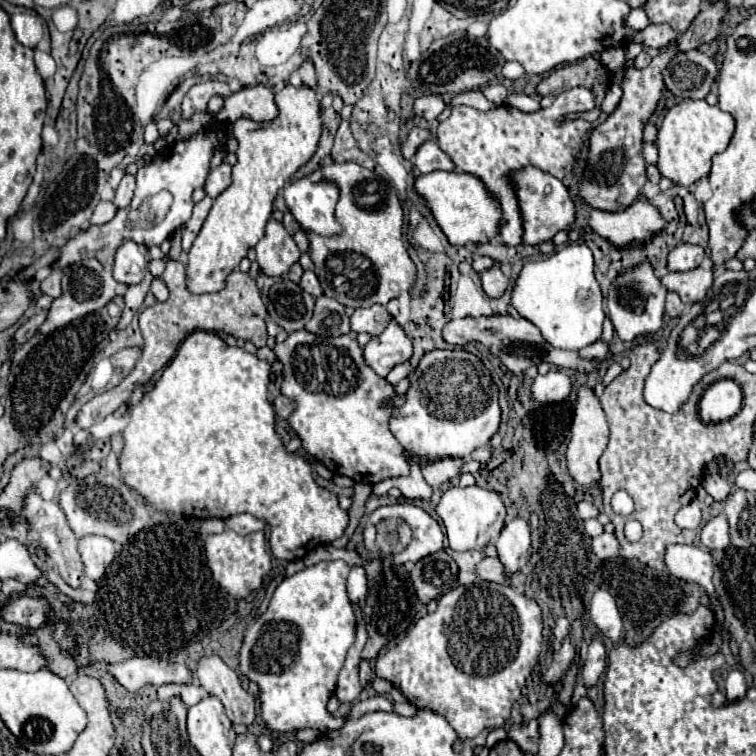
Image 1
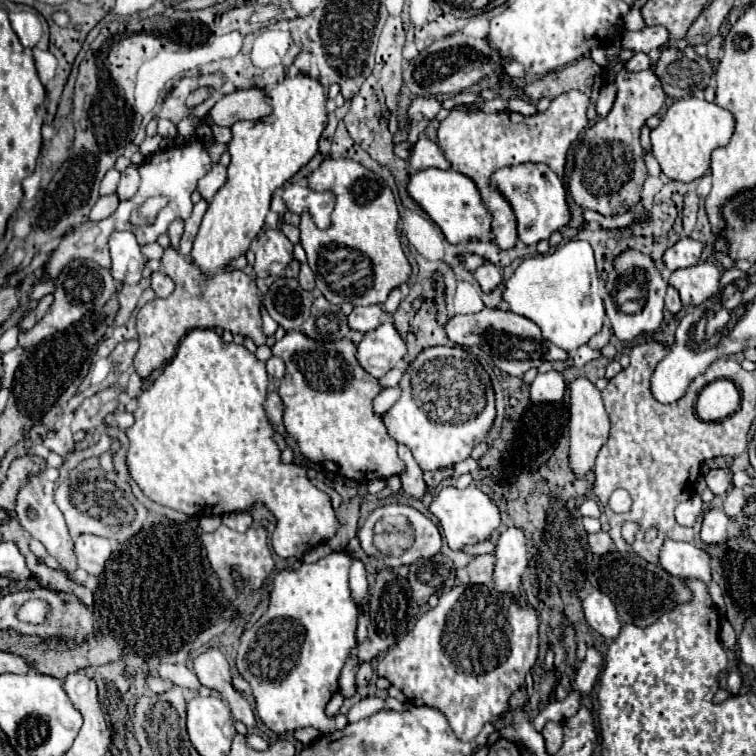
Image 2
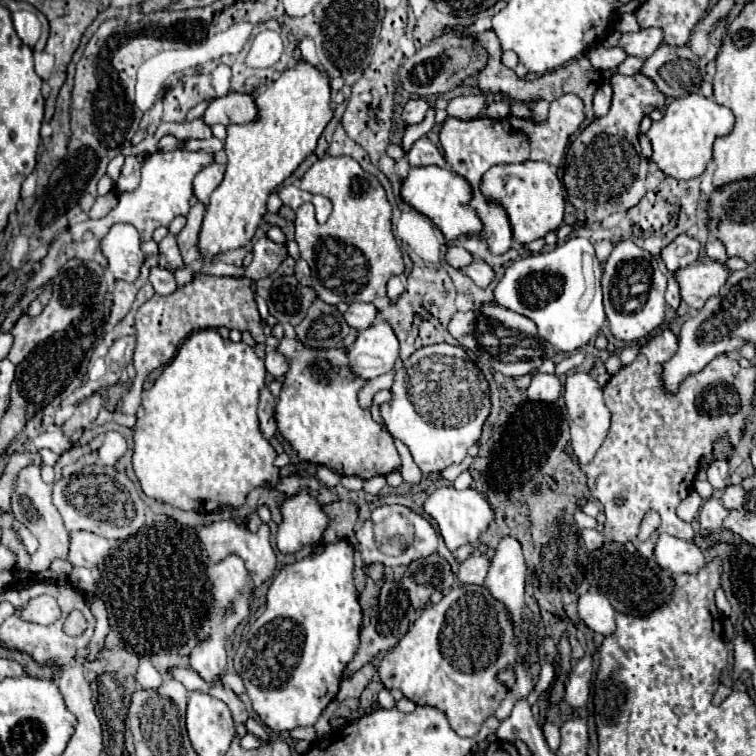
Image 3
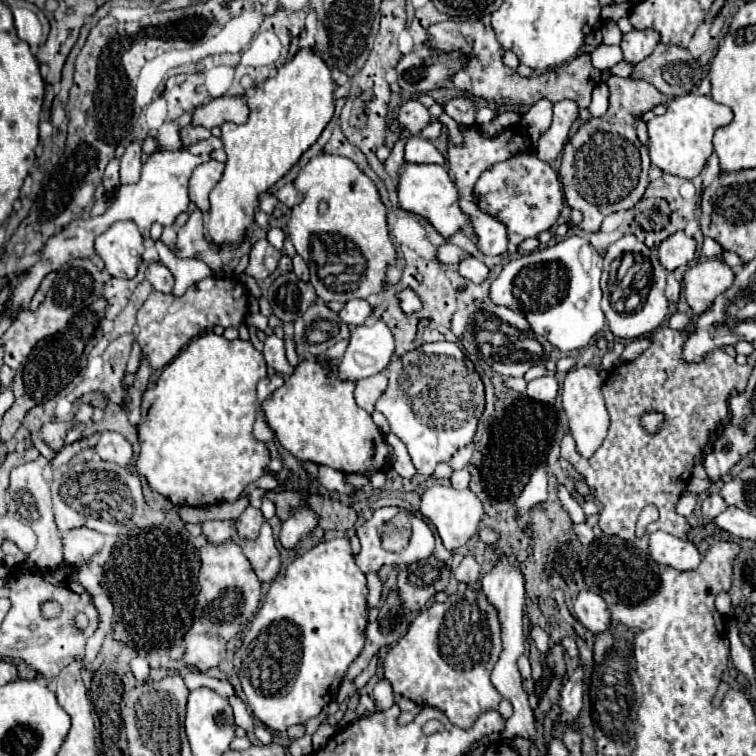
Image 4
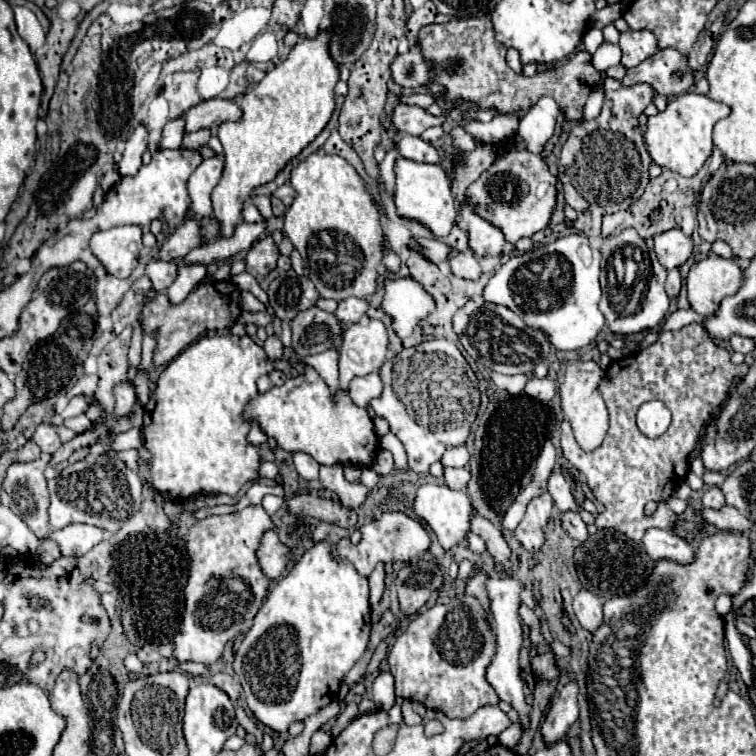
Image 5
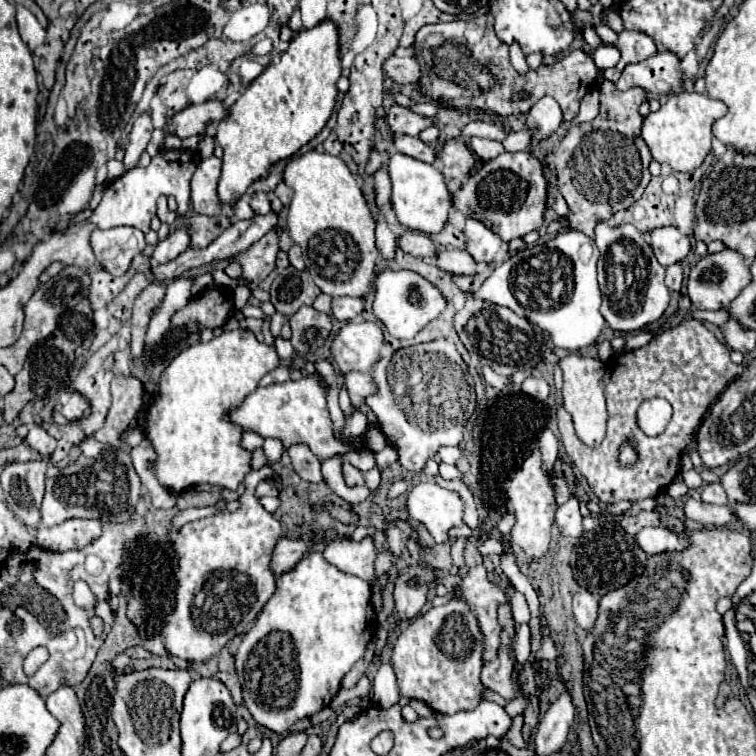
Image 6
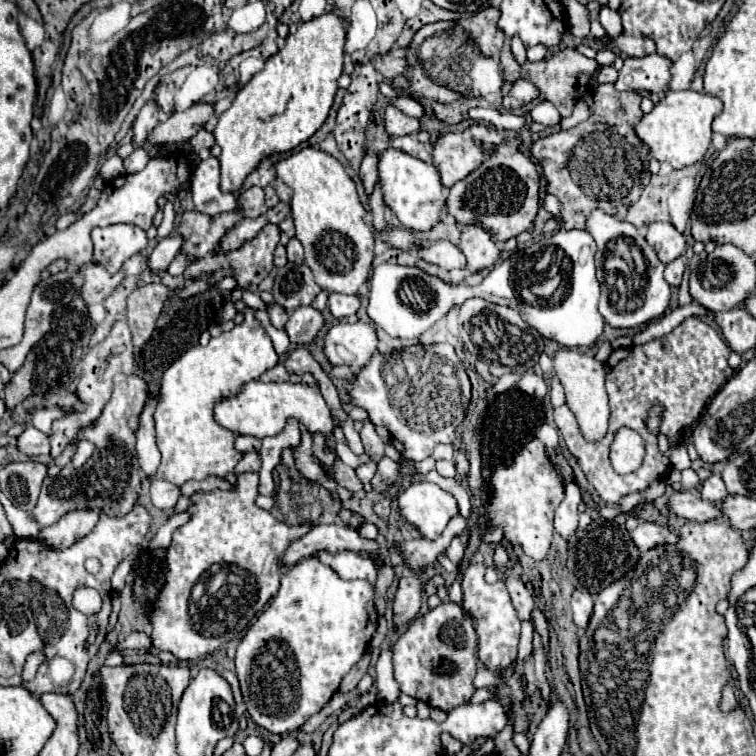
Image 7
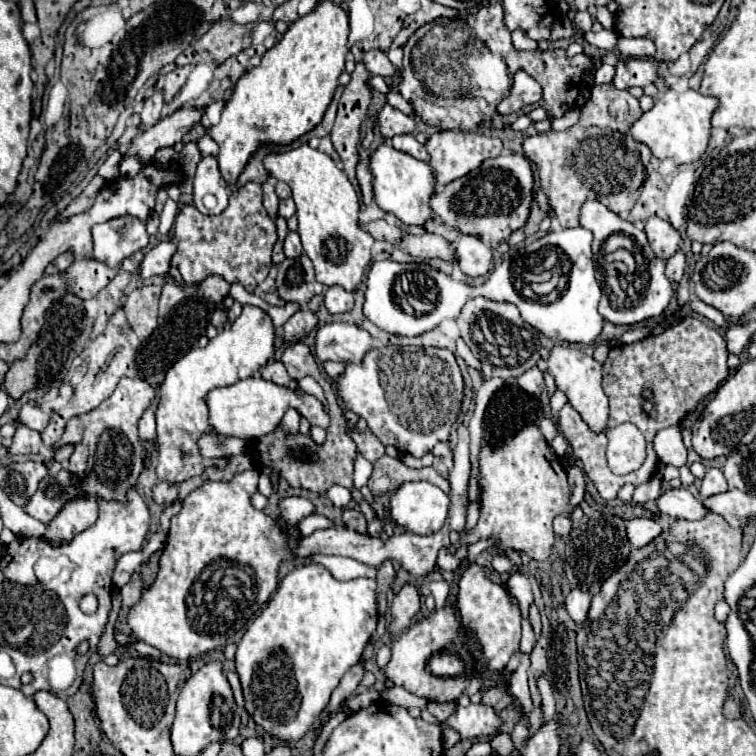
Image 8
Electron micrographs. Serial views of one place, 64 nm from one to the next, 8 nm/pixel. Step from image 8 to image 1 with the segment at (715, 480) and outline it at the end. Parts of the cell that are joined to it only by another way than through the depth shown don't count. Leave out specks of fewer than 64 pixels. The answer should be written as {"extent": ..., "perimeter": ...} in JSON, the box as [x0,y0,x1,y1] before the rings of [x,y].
{"extent":[700,514,730,550],"perimeter":[[[718,514],[714,518],[710,518],[706,522],[706,526],[700,532],[700,540],[708,550],[714,548],[728,548],[730,546],[730,538],[728,538],[728,520],[724,514]]]}

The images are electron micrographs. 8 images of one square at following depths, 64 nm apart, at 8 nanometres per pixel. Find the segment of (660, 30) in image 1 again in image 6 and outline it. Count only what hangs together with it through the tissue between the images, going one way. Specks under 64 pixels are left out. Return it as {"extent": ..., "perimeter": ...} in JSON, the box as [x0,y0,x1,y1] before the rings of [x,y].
{"extent":[616,32,656,71],"perimeter":[[[620,32],[618,34],[618,42],[616,48],[620,50],[622,58],[616,64],[616,68],[622,71],[628,62],[638,62],[638,60],[646,60],[652,54],[656,54],[656,44],[650,36],[640,34],[640,32]]]}

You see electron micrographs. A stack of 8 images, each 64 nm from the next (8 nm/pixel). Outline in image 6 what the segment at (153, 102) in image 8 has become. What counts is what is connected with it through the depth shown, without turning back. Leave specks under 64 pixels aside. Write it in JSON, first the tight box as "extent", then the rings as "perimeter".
{"extent":[124,112,154,170],"perimeter":[[[148,112],[140,114],[134,122],[134,128],[128,136],[128,146],[126,146],[126,156],[124,156],[124,166],[126,170],[132,170],[136,166],[136,160],[140,158],[140,154],[146,150],[146,144],[152,136],[154,124],[152,124],[152,116]]]}

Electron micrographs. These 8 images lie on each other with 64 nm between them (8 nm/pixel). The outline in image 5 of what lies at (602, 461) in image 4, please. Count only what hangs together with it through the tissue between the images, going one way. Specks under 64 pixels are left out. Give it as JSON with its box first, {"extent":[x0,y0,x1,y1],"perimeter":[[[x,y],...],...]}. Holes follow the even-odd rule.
{"extent":[562,324,748,542],"perimeter":[[[688,324],[676,332],[662,332],[654,344],[630,354],[622,362],[616,362],[608,368],[606,376],[600,382],[600,392],[610,414],[610,428],[602,446],[594,452],[584,452],[574,440],[570,422],[566,418],[562,420],[562,452],[566,460],[586,476],[590,490],[594,492],[596,500],[604,506],[604,512],[596,516],[598,528],[618,528],[634,542],[642,540],[642,532],[646,532],[646,528],[654,528],[654,526],[672,528],[672,522],[678,520],[678,516],[666,506],[666,500],[670,498],[670,494],[674,494],[674,488],[684,480],[688,472],[690,452],[696,448],[698,440],[702,438],[704,426],[710,422],[714,412],[724,404],[734,380],[746,376],[746,372],[748,366],[732,364],[728,350],[718,346],[708,336],[702,324]],[[648,400],[662,400],[672,412],[670,428],[658,438],[646,438],[636,426],[636,412]],[[648,500],[658,502],[658,510],[652,516],[644,516],[642,512],[638,512],[638,508],[644,508]]]}

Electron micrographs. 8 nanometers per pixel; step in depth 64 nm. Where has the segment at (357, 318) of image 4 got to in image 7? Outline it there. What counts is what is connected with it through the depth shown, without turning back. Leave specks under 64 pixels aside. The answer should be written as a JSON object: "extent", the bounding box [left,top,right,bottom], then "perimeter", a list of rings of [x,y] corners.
{"extent":[328,292,360,318],"perimeter":[[[330,292],[328,294],[328,304],[330,304],[330,314],[334,318],[346,318],[346,316],[356,314],[356,310],[360,306],[360,300],[358,300],[358,296]]]}

